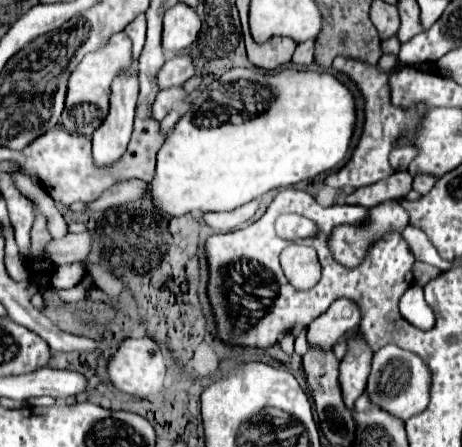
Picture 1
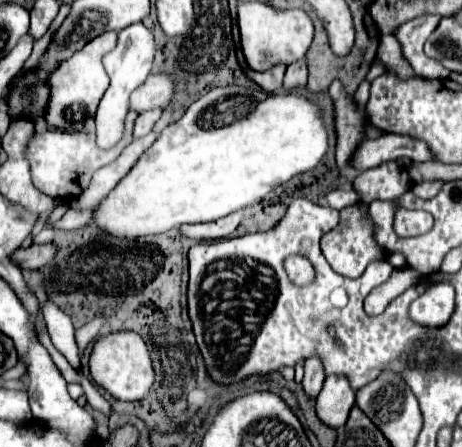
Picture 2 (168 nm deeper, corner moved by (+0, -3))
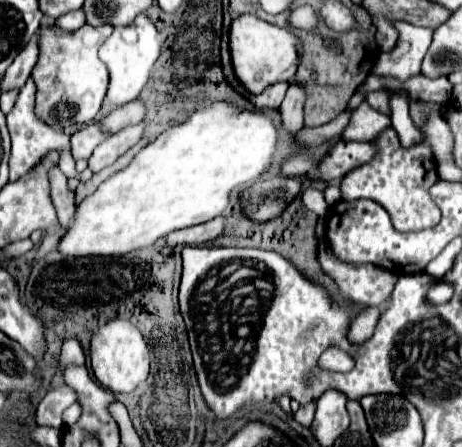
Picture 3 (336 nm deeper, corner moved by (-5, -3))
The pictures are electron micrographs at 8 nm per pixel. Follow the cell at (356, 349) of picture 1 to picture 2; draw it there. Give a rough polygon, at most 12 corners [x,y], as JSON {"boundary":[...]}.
{"boundary":[[330,375],[316,399],[326,425],[346,423],[356,391],[348,377]]}

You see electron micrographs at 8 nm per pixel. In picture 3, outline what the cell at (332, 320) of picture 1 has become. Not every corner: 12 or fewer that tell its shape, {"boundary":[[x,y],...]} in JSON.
{"boundary":[[315,403],[299,407],[293,415],[299,425],[309,427]]}

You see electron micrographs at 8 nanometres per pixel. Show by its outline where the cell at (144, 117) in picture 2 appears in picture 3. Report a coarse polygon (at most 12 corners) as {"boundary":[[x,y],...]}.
{"boundary":[[143,123],[125,127],[97,145],[89,157],[93,173],[115,163],[141,139]]}

